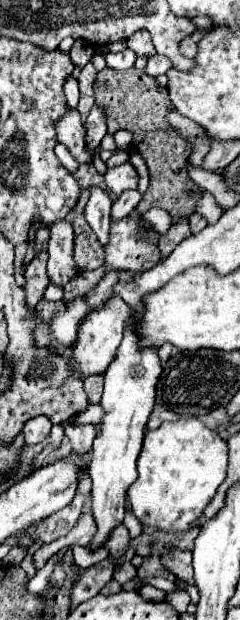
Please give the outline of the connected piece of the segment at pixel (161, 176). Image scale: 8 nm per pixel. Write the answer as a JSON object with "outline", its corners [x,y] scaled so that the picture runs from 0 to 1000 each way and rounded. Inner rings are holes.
{"outline":[[[433,110],[425,116],[408,116],[408,126],[392,132],[392,161],[442,181],[450,216],[467,216],[475,206],[517,206],[550,213],[550,232],[625,274],[625,303],[592,316],[567,339],[608,342],[625,339],[625,332],[667,332],[717,345],[725,358],[742,352],[800,348],[825,326],[825,300],[775,281],[792,232],[767,223],[750,223],[683,190],[692,177],[708,174],[700,148],[683,148],[683,139],[658,139],[642,126],[608,123],[600,113],[575,110]]]}

